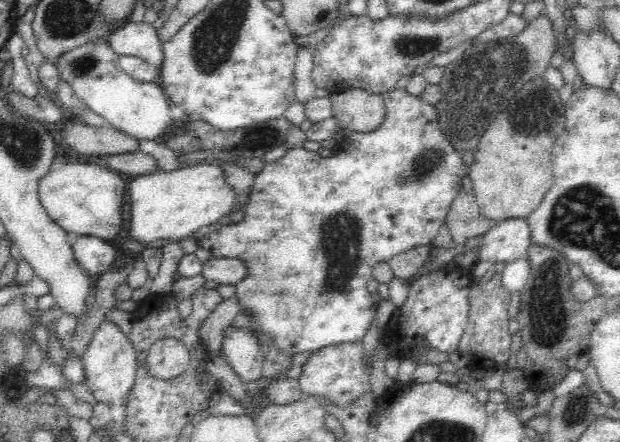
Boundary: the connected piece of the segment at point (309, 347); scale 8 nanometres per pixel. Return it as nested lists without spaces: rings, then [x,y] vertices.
[[[396,88],[392,91],[388,91],[387,93],[382,93],[381,97],[383,98],[386,113],[384,113],[384,120],[381,122],[381,125],[377,129],[374,129],[369,133],[356,132],[350,134],[347,131],[346,133],[344,133],[344,136],[342,137],[342,140],[340,142],[341,146],[334,150],[330,157],[321,157],[318,152],[307,151],[303,147],[297,147],[288,150],[285,155],[277,161],[270,164],[265,164],[265,166],[258,173],[255,173],[254,183],[251,185],[250,189],[248,189],[248,202],[243,207],[243,219],[239,222],[224,224],[218,230],[206,234],[205,236],[202,236],[198,241],[196,241],[199,247],[203,247],[204,249],[210,251],[211,256],[219,258],[236,258],[246,264],[246,277],[244,277],[242,281],[238,281],[238,283],[236,283],[234,297],[236,298],[236,300],[238,300],[240,310],[243,310],[248,315],[250,323],[249,329],[252,331],[252,333],[254,333],[255,338],[257,339],[257,344],[261,348],[262,345],[264,345],[264,341],[269,341],[269,343],[271,343],[271,345],[274,345],[278,350],[280,350],[280,352],[284,352],[284,354],[288,354],[288,356],[292,357],[296,353],[313,352],[309,355],[308,359],[306,359],[306,361],[302,363],[302,373],[300,373],[300,376],[298,378],[298,384],[300,384],[302,396],[314,396],[314,398],[318,396],[318,398],[326,398],[326,400],[328,400],[328,404],[336,405],[342,409],[348,408],[348,405],[361,398],[364,394],[372,393],[372,389],[370,386],[370,374],[373,368],[372,363],[374,362],[373,358],[375,357],[375,355],[372,355],[372,359],[370,359],[370,361],[367,361],[367,359],[365,359],[364,344],[362,344],[361,338],[363,337],[364,333],[366,333],[368,325],[372,323],[372,319],[376,319],[376,303],[374,302],[374,300],[372,300],[372,296],[368,292],[368,290],[366,290],[366,285],[368,285],[368,281],[370,281],[372,278],[371,273],[373,265],[381,261],[388,261],[391,257],[394,257],[395,255],[398,255],[399,253],[402,253],[407,249],[412,249],[413,247],[421,245],[430,245],[430,254],[428,255],[428,260],[426,261],[426,263],[435,260],[437,256],[436,252],[440,250],[440,247],[437,247],[436,245],[431,245],[430,243],[438,235],[440,227],[442,227],[442,223],[444,223],[444,219],[447,219],[447,214],[450,210],[452,201],[454,201],[456,195],[461,189],[460,184],[458,183],[460,183],[462,175],[464,175],[464,165],[462,164],[462,156],[460,156],[460,152],[456,152],[456,148],[454,148],[454,146],[451,146],[451,143],[449,143],[447,139],[445,139],[445,136],[442,134],[442,131],[439,127],[438,115],[436,114],[437,110],[434,106],[429,105],[427,102],[421,101],[419,96],[410,95],[410,93],[406,92],[406,89],[402,90]]]

